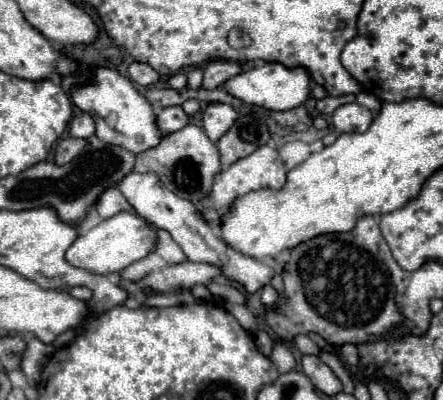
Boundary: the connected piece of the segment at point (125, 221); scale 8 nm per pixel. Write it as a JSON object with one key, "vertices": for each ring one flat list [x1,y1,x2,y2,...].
{"vertices":[[121,212,109,220,103,220,101,224,93,226,87,234,77,236,77,240,65,252,65,260,75,268,83,268,93,274,105,276,111,272,119,272,119,270,127,268,129,264,145,258,149,252,153,252,153,248,155,248,155,234,149,228,149,224,135,214]]}

